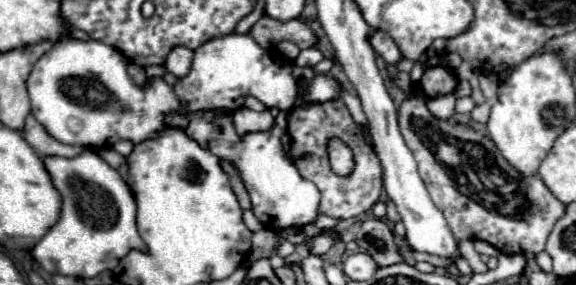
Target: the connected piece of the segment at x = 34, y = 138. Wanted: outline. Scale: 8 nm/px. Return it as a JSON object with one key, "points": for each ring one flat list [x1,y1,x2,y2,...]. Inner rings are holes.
{"points":[[28,116,26,118,26,126,22,130,24,134,24,140,44,158,44,156,64,156,64,158,74,158,76,154,82,154,86,148,82,146,68,146,68,144,62,144,58,140,54,140,46,130,44,126,40,126,36,122,34,116]]}

